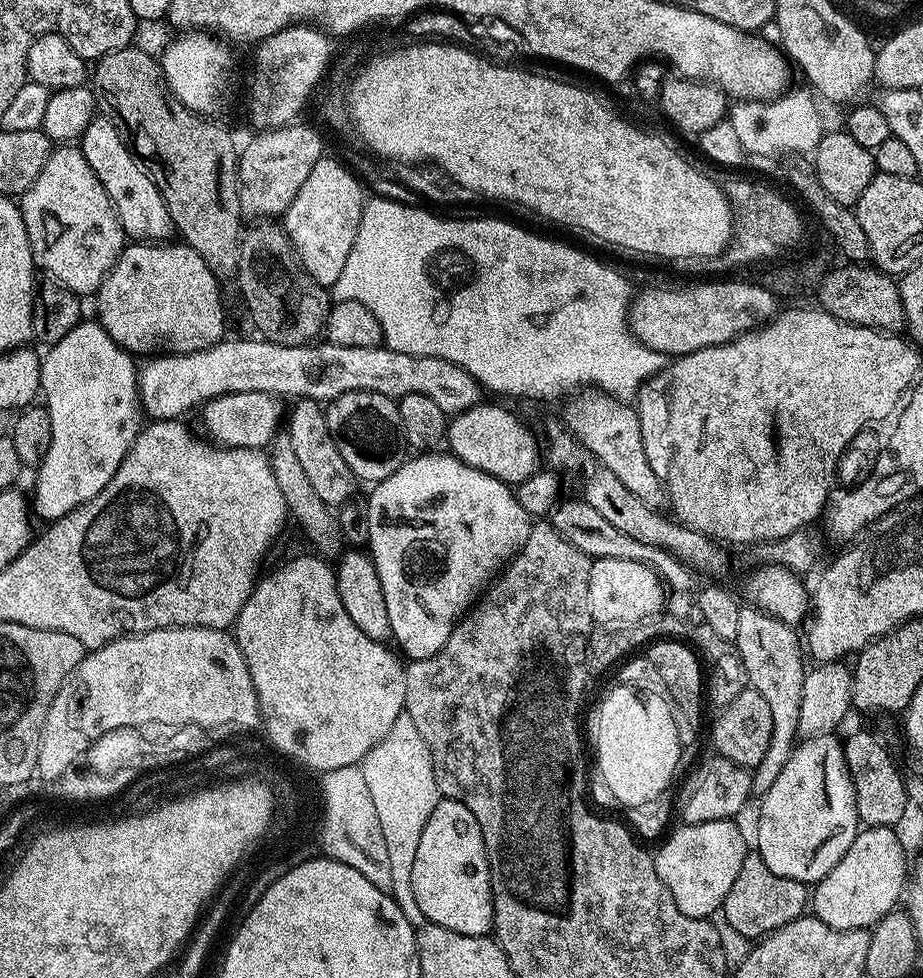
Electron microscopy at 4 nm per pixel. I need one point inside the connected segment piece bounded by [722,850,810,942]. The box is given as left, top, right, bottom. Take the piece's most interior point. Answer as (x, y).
(759, 903)

